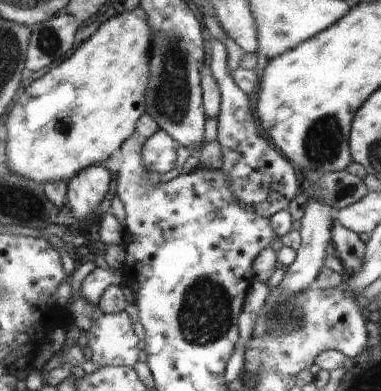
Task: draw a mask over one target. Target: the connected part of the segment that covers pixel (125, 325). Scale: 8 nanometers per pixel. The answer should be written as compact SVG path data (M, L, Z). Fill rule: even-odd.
M126 311L122 313L106 313L96 317L92 321L92 325L86 331L87 339L82 343L86 348L87 354L90 355L92 361L98 365L98 368L105 366L122 366L134 368L138 361L138 337L132 329L132 321L126 315Z

